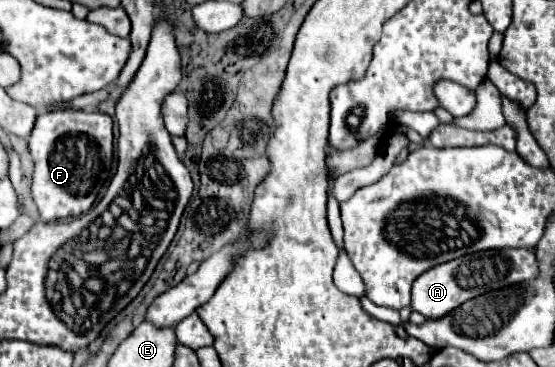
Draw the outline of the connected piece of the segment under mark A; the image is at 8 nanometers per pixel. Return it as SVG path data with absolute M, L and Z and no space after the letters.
M489 249L473 255L465 255L459 259L453 259L449 263L441 263L435 269L425 271L421 277L413 283L413 295L411 295L411 311L421 313L425 319L441 319L445 313L451 313L465 301L483 295L487 291L503 289L513 283L525 283L533 279L539 273L537 259L533 249Z

